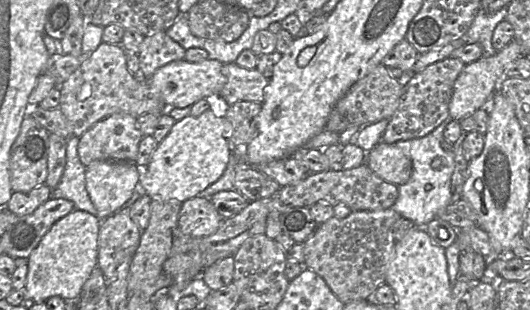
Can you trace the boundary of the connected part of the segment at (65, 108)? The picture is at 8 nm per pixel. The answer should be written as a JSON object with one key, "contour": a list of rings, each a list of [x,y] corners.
{"contour":[[[102,42],[97,49],[84,60],[80,67],[58,87],[60,90],[60,103],[58,108],[64,114],[71,127],[72,136],[74,137],[80,137],[95,123],[115,113],[123,112],[138,118],[147,113],[162,116],[174,109],[168,107],[161,96],[153,91],[145,80],[137,79],[129,72],[125,48],[121,45],[112,45]]]}

